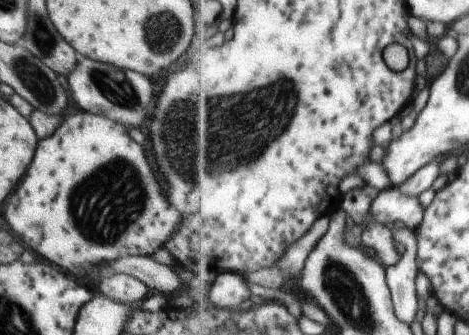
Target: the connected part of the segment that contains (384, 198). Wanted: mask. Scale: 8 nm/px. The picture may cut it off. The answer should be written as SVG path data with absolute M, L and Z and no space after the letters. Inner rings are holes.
M390 185L372 202L370 212L380 223L391 226L394 221L401 221L404 227L416 231L423 222L425 208L420 205L418 196L405 196L399 187Z

